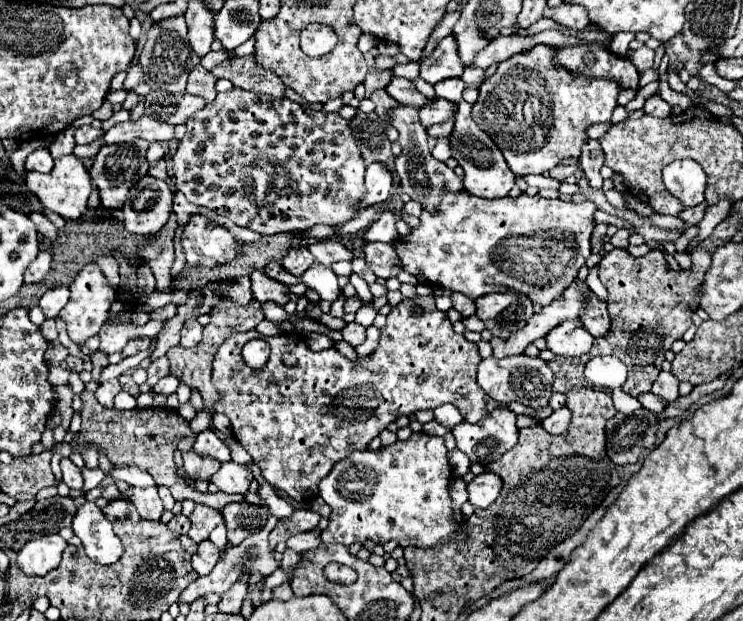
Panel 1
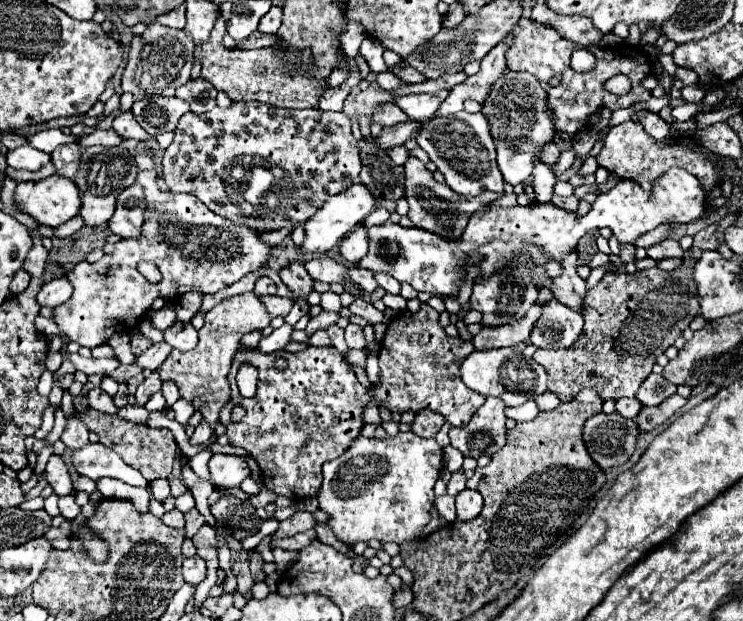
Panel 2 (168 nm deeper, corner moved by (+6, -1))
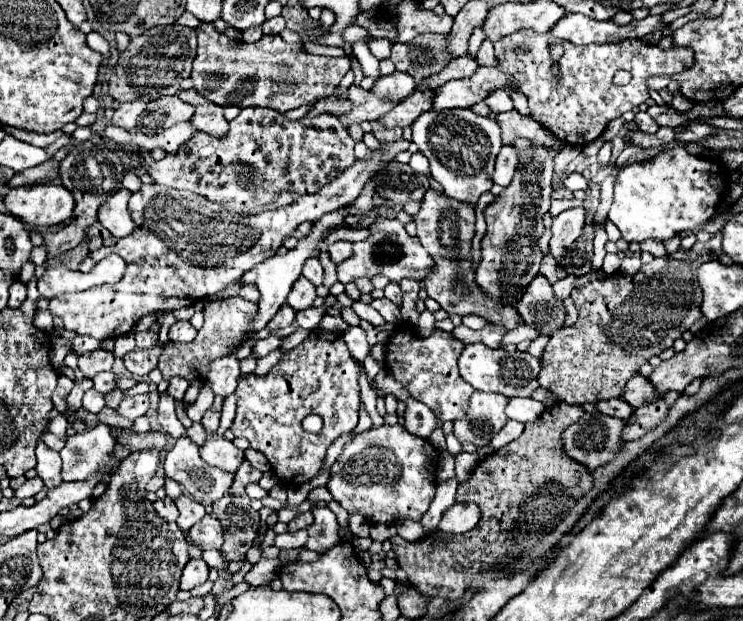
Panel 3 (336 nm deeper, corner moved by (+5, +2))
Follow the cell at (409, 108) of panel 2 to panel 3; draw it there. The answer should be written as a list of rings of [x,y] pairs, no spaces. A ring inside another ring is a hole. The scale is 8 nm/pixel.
[[[530,29],[498,39],[494,43],[498,63],[490,67],[478,67],[472,77],[444,83],[434,97],[434,109],[470,109],[478,101],[486,99],[492,91],[506,89],[506,85],[518,87],[518,91],[526,95],[528,107],[534,111],[534,119],[542,127],[562,139],[562,143],[582,147],[598,139],[612,119],[646,103],[648,77],[656,73],[674,75],[694,65],[694,51],[680,45],[672,45],[668,51],[664,51],[662,47],[648,45],[642,39],[624,39],[618,43],[602,45],[574,45],[570,41],[562,41],[566,51],[558,61],[560,75],[556,77],[552,73],[554,61],[548,53],[548,47],[552,43],[556,43],[556,39],[550,33],[538,35]],[[518,43],[526,43],[528,51],[516,53],[514,47]],[[618,69],[626,69],[632,73],[632,81],[624,87],[616,87],[612,83],[612,77]]]

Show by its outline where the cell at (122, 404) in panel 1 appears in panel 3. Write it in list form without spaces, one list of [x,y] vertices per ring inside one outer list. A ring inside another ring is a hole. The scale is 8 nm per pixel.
[[[108,371],[108,373],[98,373],[98,375],[94,377],[94,389],[96,389],[98,393],[102,393],[102,395],[114,391],[114,389],[116,389],[116,375],[114,375],[112,371]]]

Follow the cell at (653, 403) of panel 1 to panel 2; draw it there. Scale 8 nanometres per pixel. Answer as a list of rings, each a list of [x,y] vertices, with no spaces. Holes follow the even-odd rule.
[[[619,398],[617,400],[617,412],[625,418],[637,418],[637,414],[641,412],[641,402],[637,398]]]

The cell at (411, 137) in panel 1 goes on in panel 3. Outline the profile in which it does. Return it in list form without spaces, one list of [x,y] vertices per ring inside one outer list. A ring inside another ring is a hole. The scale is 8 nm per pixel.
[[[428,191],[418,215],[414,215],[414,223],[418,227],[418,239],[428,255],[434,259],[434,267],[424,279],[424,289],[428,295],[440,303],[446,313],[478,315],[484,317],[492,325],[502,325],[508,331],[516,329],[522,323],[520,313],[512,305],[500,305],[496,299],[488,297],[478,285],[474,275],[474,259],[472,259],[472,237],[474,237],[474,209],[470,205],[458,205],[458,201],[450,201],[446,195],[438,195],[436,191]]]

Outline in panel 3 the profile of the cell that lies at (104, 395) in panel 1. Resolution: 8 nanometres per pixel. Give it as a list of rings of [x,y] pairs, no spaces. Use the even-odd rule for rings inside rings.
[[[90,389],[82,397],[82,409],[88,413],[100,413],[104,409],[104,395],[100,395],[96,389]]]

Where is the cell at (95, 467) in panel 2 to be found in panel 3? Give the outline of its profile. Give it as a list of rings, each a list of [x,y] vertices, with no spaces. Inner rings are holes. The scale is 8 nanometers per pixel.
[[[98,425],[90,431],[68,437],[62,457],[62,481],[80,481],[90,473],[98,471],[100,465],[112,465],[112,471],[118,469],[118,461],[110,455],[116,441],[110,437],[110,427]]]

